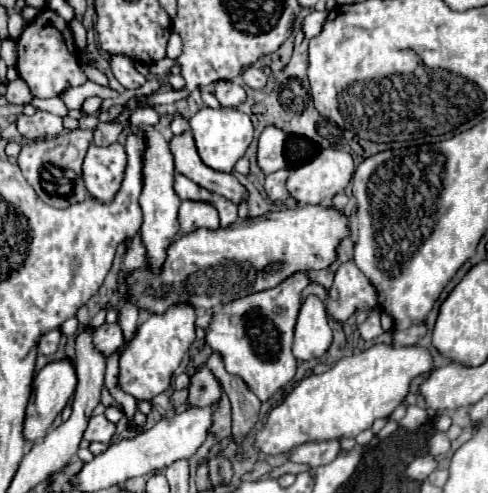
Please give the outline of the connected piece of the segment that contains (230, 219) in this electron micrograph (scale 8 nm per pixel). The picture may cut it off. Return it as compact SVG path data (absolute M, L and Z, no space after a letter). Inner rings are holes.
M218 196L218 200L214 200L214 208L218 210L222 228L226 228L226 226L230 226L230 224L234 224L238 220L238 206L236 204L232 204L232 202Z

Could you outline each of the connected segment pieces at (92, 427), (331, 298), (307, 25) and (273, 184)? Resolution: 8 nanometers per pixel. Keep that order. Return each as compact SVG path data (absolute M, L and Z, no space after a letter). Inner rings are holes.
M92 416L88 420L88 428L84 432L84 440L88 442L104 442L108 444L114 436L116 426L112 422L106 420L106 416Z
M351 260L337 270L326 300L326 312L334 320L348 320L356 310L370 310L376 306L376 292L372 298L370 280Z
M314 10L314 12L310 12L304 18L304 34L306 34L308 40L314 38L314 36L318 36L322 32L322 26L326 22L326 16L328 16L328 12L316 12Z
M278 170L278 172L266 176L264 190L266 190L268 200L272 200L272 202L284 202L284 200L288 200L290 194L286 190L286 178L288 178L288 170Z

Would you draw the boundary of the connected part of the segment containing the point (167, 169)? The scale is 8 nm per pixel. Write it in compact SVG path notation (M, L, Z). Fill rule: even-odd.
M144 126L146 138L150 138L150 146L146 146L146 186L140 194L140 208L144 212L144 222L140 228L140 238L146 248L146 268L152 274L158 274L162 270L162 264L166 260L166 250L170 244L176 242L178 230L178 206L180 198L174 192L174 156L170 152L168 142L160 136L160 132L154 126Z

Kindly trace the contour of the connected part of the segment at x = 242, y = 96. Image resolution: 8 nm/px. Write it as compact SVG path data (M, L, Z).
M224 80L216 82L214 96L218 98L220 106L226 106L226 108L236 108L246 100L246 92L244 92L244 88L240 84L224 82Z

